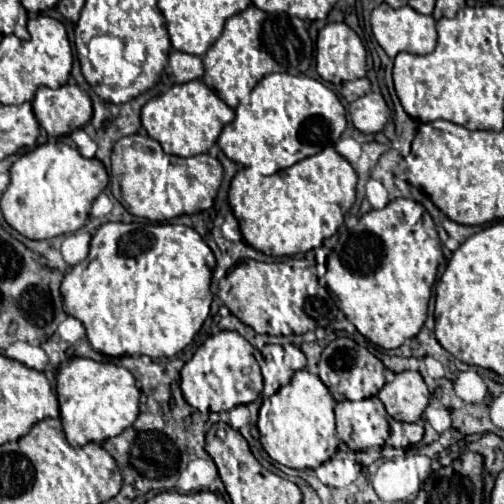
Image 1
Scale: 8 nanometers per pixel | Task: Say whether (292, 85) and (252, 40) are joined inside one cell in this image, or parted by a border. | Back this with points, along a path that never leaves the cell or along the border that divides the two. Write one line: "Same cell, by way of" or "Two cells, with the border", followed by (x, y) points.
Two cells, with the border (246, 97), (248, 93), (251, 93), (253, 91), (253, 88), (267, 74), (288, 72), (289, 74), (294, 75)

